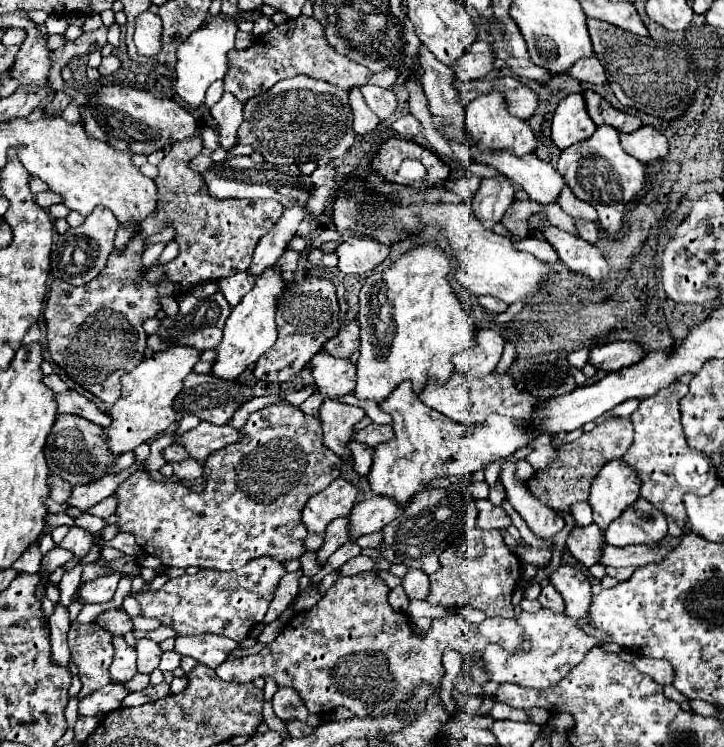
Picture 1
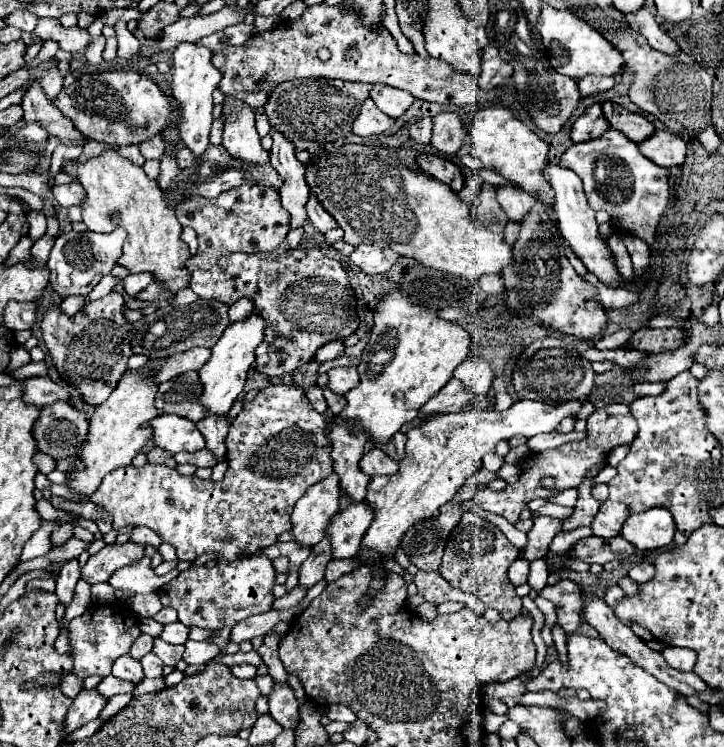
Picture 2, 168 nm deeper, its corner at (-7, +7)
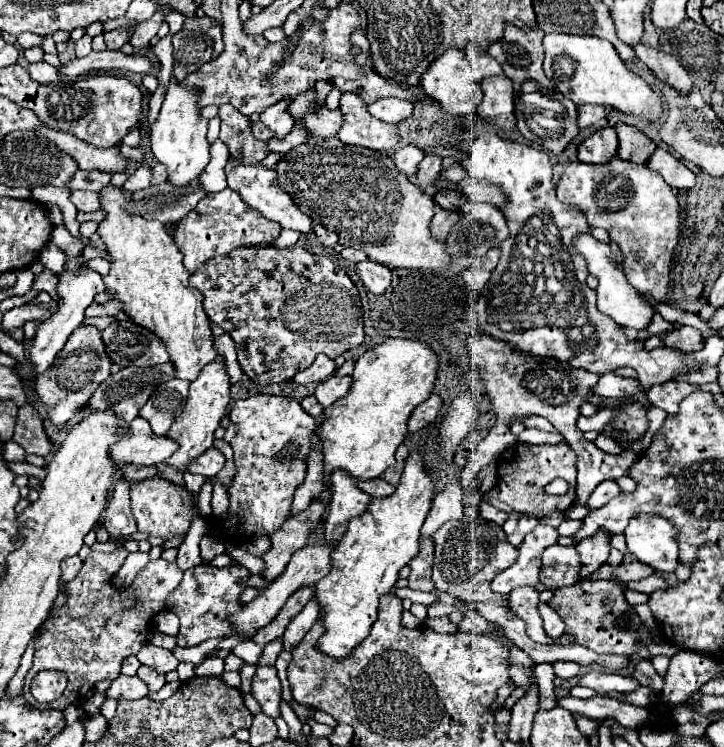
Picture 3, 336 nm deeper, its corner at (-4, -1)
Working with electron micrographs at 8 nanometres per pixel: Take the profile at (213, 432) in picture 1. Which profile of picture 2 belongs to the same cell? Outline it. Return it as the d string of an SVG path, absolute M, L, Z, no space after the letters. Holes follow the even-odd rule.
M159 414L151 422L147 422L147 428L153 430L151 434L153 444L173 456L181 450L193 452L205 448L205 438L201 436L201 432L195 428L193 422L187 422L187 418Z

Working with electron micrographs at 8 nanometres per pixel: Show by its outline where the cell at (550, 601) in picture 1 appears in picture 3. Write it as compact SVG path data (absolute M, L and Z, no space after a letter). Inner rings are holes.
M582 580L574 586L554 590L554 598L548 602L566 624L566 634L572 634L580 646L586 646L598 654L636 654L640 648L638 634L622 630L618 618L626 610L626 598L622 588L612 580Z

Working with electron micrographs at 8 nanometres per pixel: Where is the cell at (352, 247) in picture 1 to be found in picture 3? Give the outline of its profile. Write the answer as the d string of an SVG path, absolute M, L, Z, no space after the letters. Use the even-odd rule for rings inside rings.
M362 260L356 264L358 266L358 272L360 272L360 278L364 282L364 286L372 292L372 294L382 294L388 286L390 286L390 280L392 280L392 270L388 266L382 266L380 262L374 262L374 260Z

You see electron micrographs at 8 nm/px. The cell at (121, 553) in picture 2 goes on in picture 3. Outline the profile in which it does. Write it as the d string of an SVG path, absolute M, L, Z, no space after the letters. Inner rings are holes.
M123 548L110 553L91 551L78 576L66 584L70 600L56 612L56 618L46 622L46 630L36 642L34 666L30 668L24 682L24 698L30 706L38 710L64 710L76 698L84 698L96 682L118 678L124 658L138 654L138 650L146 644L150 622L164 608L166 596L180 584L182 570L176 566L176 562L166 562L160 558L156 562L148 562L132 588L116 590L112 588L112 577L129 555ZM42 670L58 670L68 676L68 686L56 702L40 704L30 692L32 678Z

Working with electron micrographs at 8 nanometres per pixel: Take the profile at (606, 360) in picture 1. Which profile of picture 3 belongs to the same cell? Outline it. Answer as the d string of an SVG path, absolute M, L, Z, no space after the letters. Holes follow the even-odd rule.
M682 326L678 330L670 330L668 334L660 336L660 346L684 350L684 352L698 352L702 350L704 342L702 342L700 330L691 326Z

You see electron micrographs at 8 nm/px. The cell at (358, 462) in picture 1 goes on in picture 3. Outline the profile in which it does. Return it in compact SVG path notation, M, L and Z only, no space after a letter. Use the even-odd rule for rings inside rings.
M370 478L370 480L356 480L360 490L366 490L370 496L390 496L396 488L390 486L384 478Z

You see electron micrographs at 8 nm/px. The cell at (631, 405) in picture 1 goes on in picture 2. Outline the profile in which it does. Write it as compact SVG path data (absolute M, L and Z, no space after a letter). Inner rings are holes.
M653 382L653 384L637 384L633 386L633 392L637 396L659 396L665 390L665 382Z

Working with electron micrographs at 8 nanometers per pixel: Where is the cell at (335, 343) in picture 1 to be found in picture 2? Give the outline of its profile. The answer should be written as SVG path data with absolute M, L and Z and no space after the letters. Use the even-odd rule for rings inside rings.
M337 340L337 342L329 342L329 344L321 346L321 348L315 352L313 360L315 360L317 364L321 364L321 362L327 362L327 360L335 360L335 358L339 358L339 356L343 356L343 354L345 354L343 340Z

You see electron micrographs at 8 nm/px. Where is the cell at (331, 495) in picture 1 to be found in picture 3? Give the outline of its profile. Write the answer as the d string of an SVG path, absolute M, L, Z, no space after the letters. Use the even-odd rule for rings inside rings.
M316 500L306 510L290 516L284 522L282 530L278 530L278 534L270 536L272 548L268 554L262 556L262 560L266 562L266 570L262 576L266 580L272 582L274 578L278 578L278 574L282 574L282 570L290 562L290 556L298 548L308 544L308 538L310 538L312 530L318 526L318 522L322 520L326 508L328 508L328 504L324 500Z

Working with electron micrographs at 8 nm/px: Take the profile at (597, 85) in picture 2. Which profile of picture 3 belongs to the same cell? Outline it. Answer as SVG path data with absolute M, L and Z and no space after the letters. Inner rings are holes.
M584 104L578 108L578 126L580 128L588 128L594 126L598 120L602 120L606 116L606 108L604 106L590 106Z

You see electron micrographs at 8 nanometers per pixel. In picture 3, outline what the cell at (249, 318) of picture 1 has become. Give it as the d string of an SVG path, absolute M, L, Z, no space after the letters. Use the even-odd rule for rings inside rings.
M218 356L214 362L204 366L200 376L190 384L190 394L188 394L184 412L176 418L176 422L172 424L172 428L168 432L168 436L180 444L180 448L178 448L178 452L174 452L174 456L170 456L166 460L166 464L186 472L186 464L192 462L198 454L202 454L204 450L208 450L212 446L214 430L220 426L220 420L226 416L226 410L228 410L230 386L232 384L230 384L224 356Z

